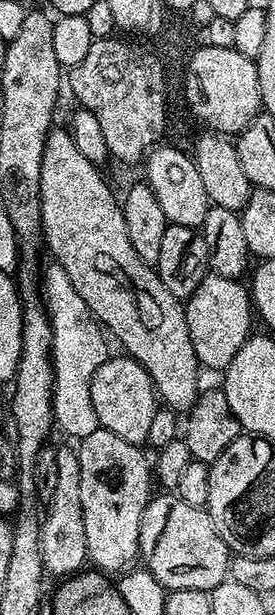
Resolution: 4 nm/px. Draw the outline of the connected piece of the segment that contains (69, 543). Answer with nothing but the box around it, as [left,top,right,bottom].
[40,448,88,579]

